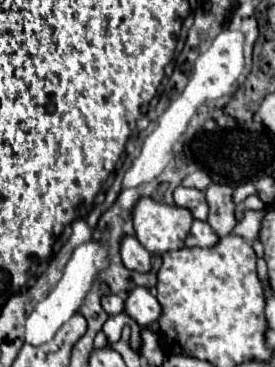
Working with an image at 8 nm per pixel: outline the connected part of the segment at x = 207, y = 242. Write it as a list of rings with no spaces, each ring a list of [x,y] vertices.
[[[194,220],[192,230],[186,238],[186,246],[214,246],[218,242],[218,236],[212,232],[208,222]]]

